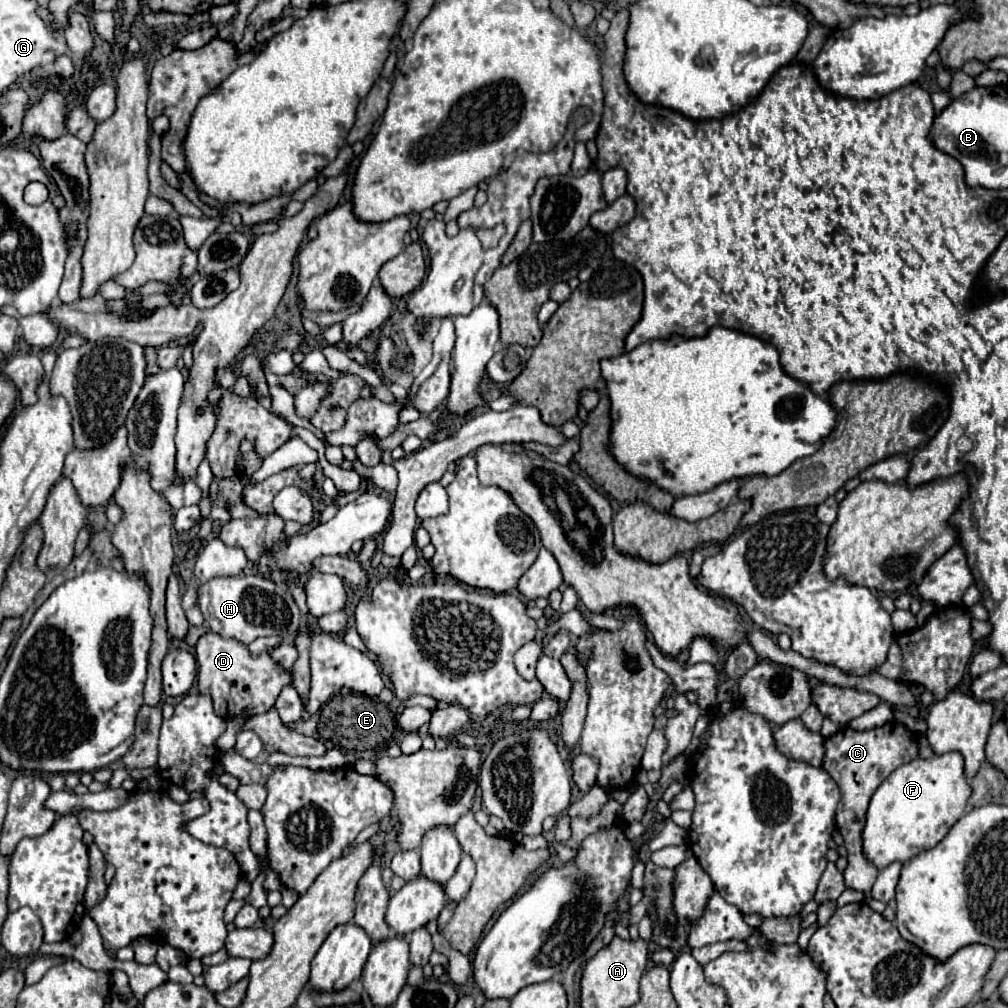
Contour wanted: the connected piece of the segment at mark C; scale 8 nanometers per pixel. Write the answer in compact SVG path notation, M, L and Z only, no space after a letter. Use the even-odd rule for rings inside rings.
M893 720L887 722L881 728L873 728L867 732L855 732L849 728L839 730L835 736L825 740L825 760L823 770L831 774L831 778L839 784L843 798L837 808L837 830L841 832L847 848L847 860L849 866L843 872L847 888L869 892L871 884L875 882L875 876L879 874L879 868L865 858L863 852L863 826L865 826L865 812L869 806L871 796L879 788L879 784L901 764L911 762L919 756L919 744L917 734L907 730L901 722Z

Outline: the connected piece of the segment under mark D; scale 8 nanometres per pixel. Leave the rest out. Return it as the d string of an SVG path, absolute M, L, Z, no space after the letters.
M205 632L197 646L197 684L199 692L207 692L215 700L215 712L223 718L237 716L243 708L251 708L255 714L267 712L283 686L291 684L289 672L279 672L277 664L271 660L269 652L261 652L259 656L251 656L249 648L233 638L223 638L215 632Z

